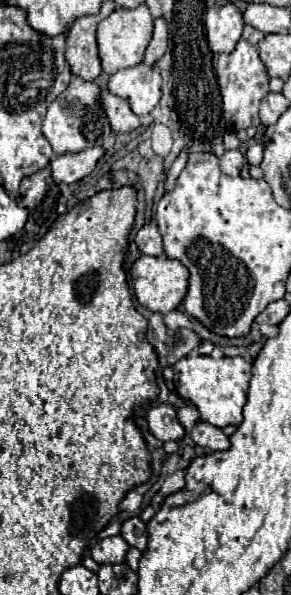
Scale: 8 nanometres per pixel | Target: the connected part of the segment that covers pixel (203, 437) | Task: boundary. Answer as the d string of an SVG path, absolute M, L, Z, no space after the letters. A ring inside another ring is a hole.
M197 422L195 428L191 430L191 438L195 444L209 448L211 452L229 448L229 438L223 434L223 430L217 426L211 426L207 422Z

